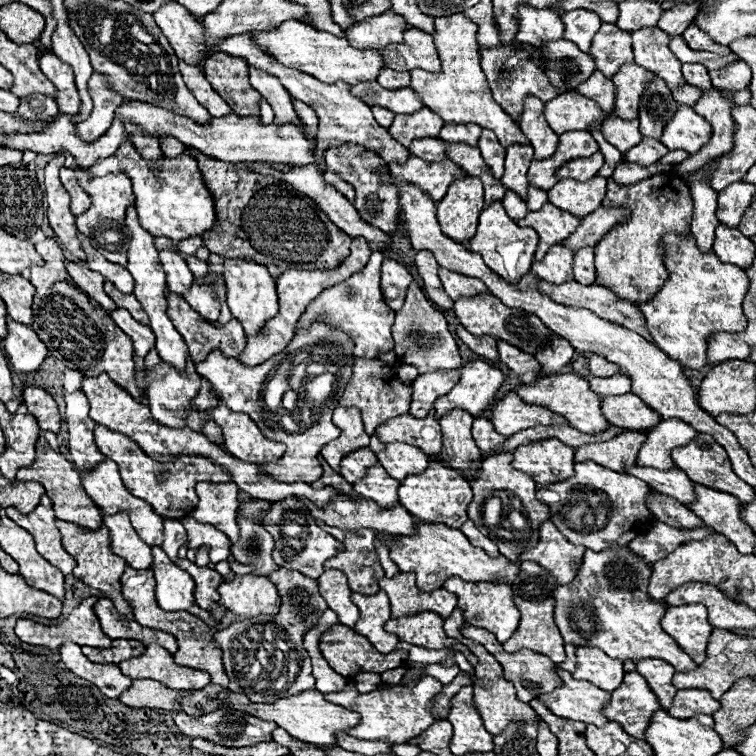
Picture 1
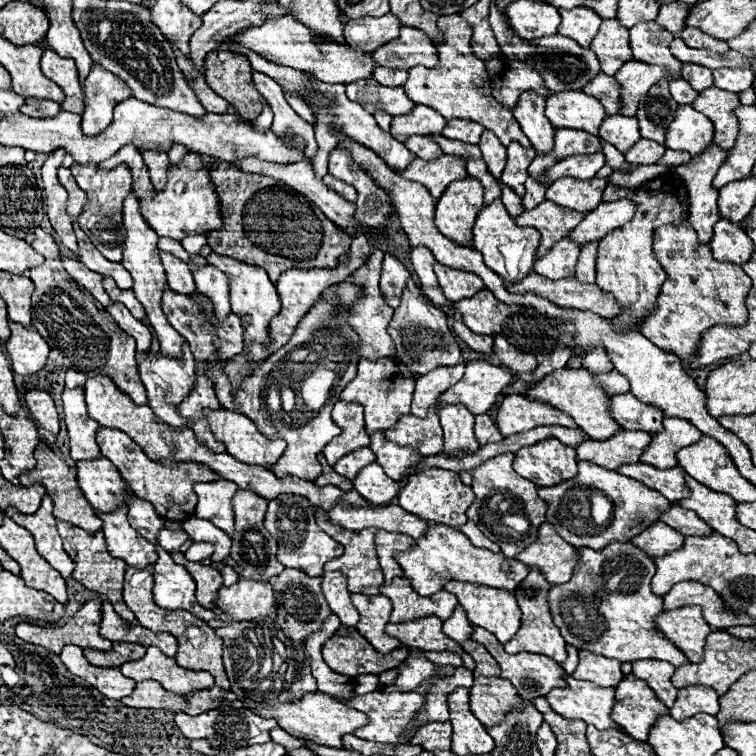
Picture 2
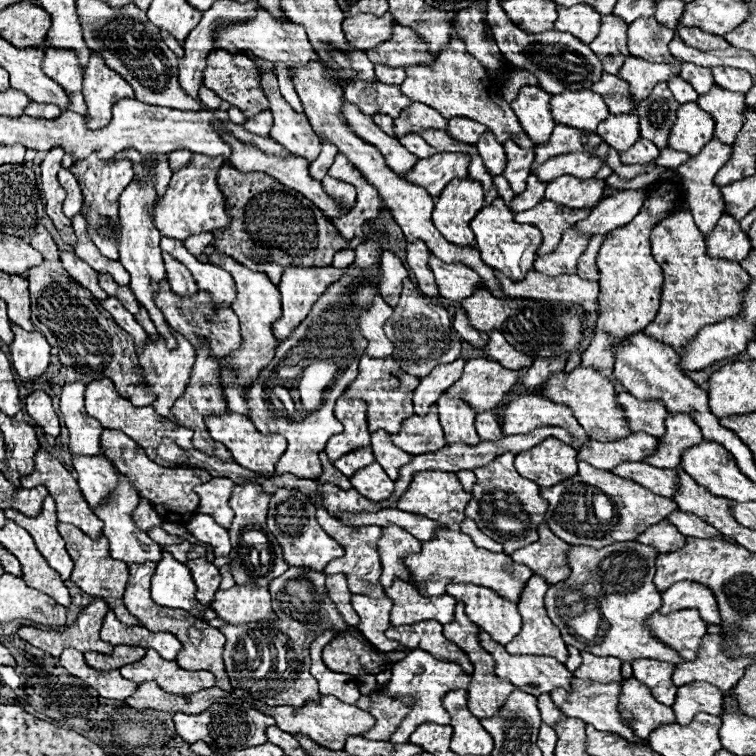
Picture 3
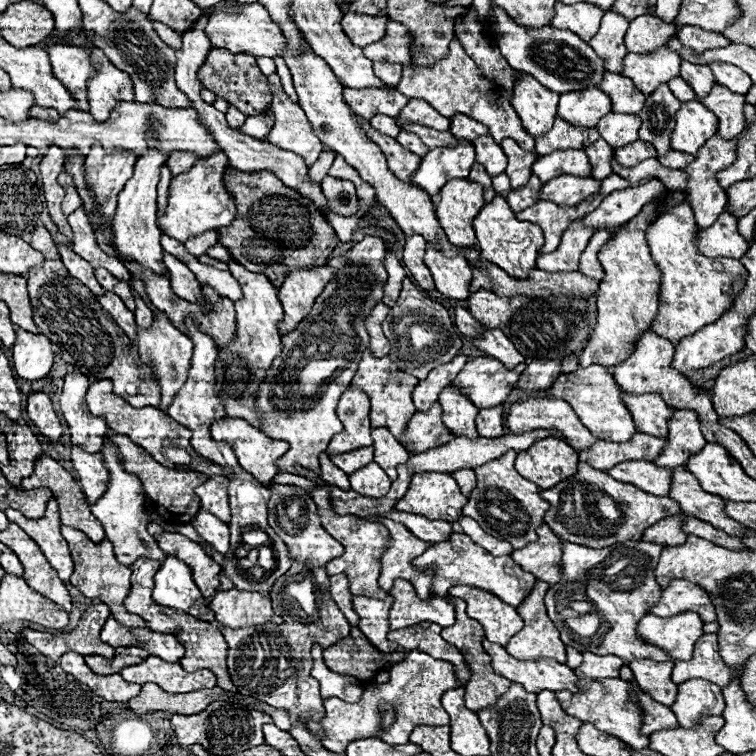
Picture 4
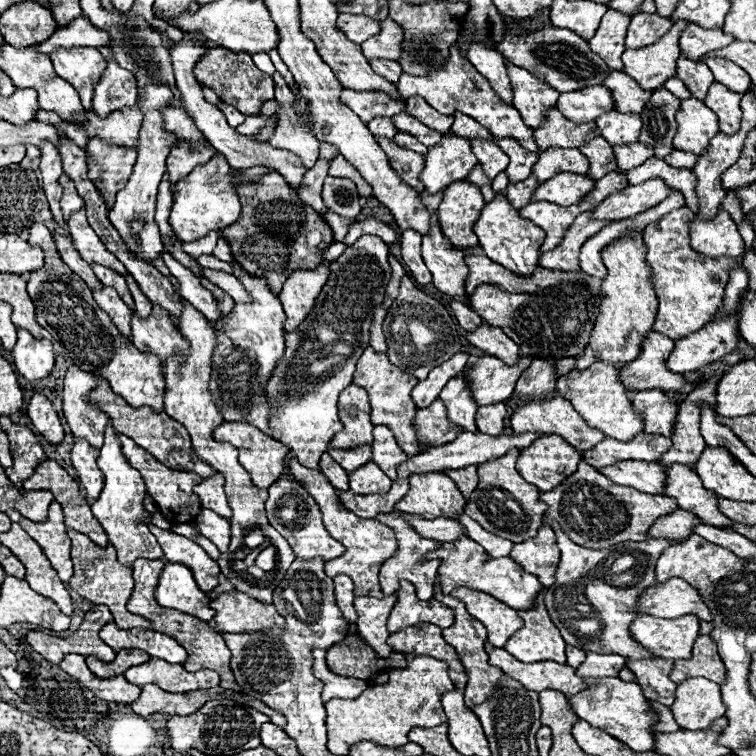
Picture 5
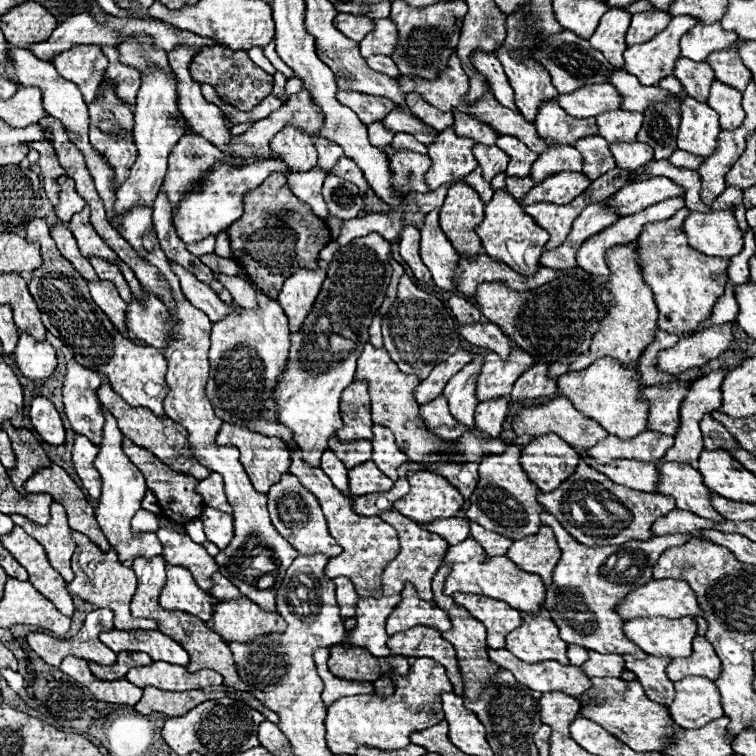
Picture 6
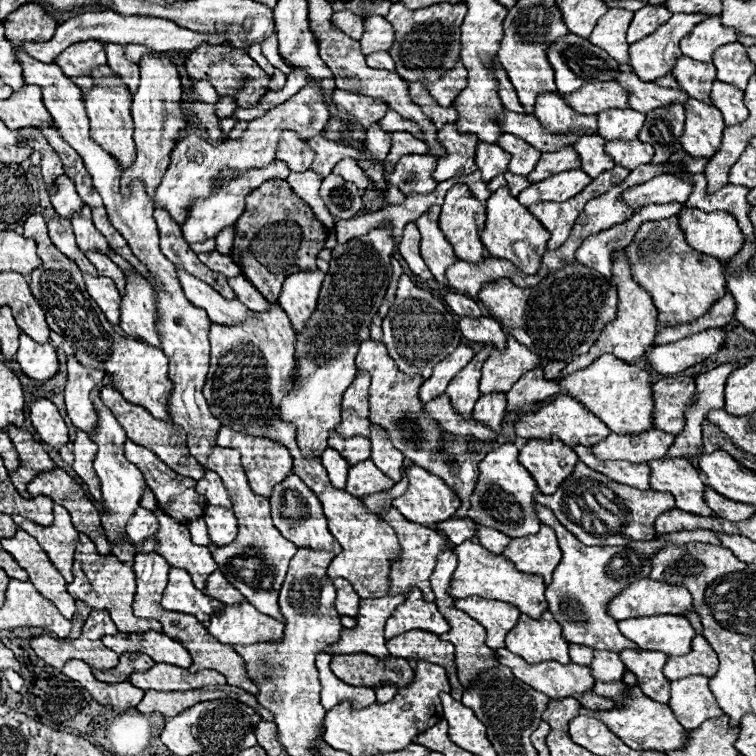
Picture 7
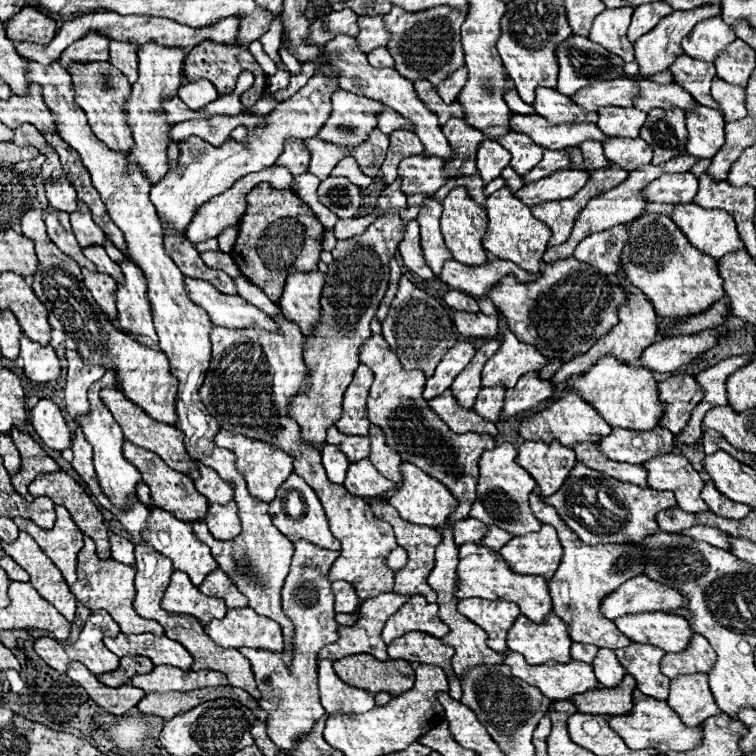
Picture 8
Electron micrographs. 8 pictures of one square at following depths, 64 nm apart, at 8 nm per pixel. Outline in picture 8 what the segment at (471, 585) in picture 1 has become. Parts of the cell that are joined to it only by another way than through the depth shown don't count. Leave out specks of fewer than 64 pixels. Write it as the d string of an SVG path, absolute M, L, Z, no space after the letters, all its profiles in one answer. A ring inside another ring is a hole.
M462 598L458 612L478 624L488 634L488 646L496 652L506 652L506 632L520 616L514 602L486 602L484 598Z

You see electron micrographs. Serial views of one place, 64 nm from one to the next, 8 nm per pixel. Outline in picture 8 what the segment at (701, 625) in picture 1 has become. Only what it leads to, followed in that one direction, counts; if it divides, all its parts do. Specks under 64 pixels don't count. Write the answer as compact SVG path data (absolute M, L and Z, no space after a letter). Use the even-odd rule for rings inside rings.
M638 612L614 618L618 630L638 644L652 644L664 652L678 654L694 634L688 620L666 612Z

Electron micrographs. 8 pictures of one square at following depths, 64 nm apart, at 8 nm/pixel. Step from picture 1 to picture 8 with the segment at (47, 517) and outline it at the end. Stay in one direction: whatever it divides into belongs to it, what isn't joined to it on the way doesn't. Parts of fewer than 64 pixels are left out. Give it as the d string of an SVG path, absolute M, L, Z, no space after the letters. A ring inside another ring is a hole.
M56 506L56 524L52 530L34 526L34 522L24 518L12 518L22 532L28 532L38 546L48 554L48 558L60 568L66 582L72 586L76 582L76 556L82 550L82 532L70 518L64 506Z

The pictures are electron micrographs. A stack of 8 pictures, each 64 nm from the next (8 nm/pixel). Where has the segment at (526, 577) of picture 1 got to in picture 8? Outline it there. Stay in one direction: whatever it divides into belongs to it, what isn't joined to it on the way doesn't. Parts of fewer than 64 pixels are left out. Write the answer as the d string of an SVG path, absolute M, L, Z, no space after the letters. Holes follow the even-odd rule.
M550 614L544 624L534 624L526 616L518 616L508 630L508 648L526 658L528 664L540 666L550 660L566 664L570 662L570 636L566 624Z

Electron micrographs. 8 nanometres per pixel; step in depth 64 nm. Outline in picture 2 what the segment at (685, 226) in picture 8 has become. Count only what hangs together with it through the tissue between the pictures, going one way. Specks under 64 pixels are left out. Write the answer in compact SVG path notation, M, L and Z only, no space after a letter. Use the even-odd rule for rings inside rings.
M724 218L714 226L714 234L708 246L716 260L732 262L732 264L748 262L754 252L754 244L740 228L740 224L726 222Z

